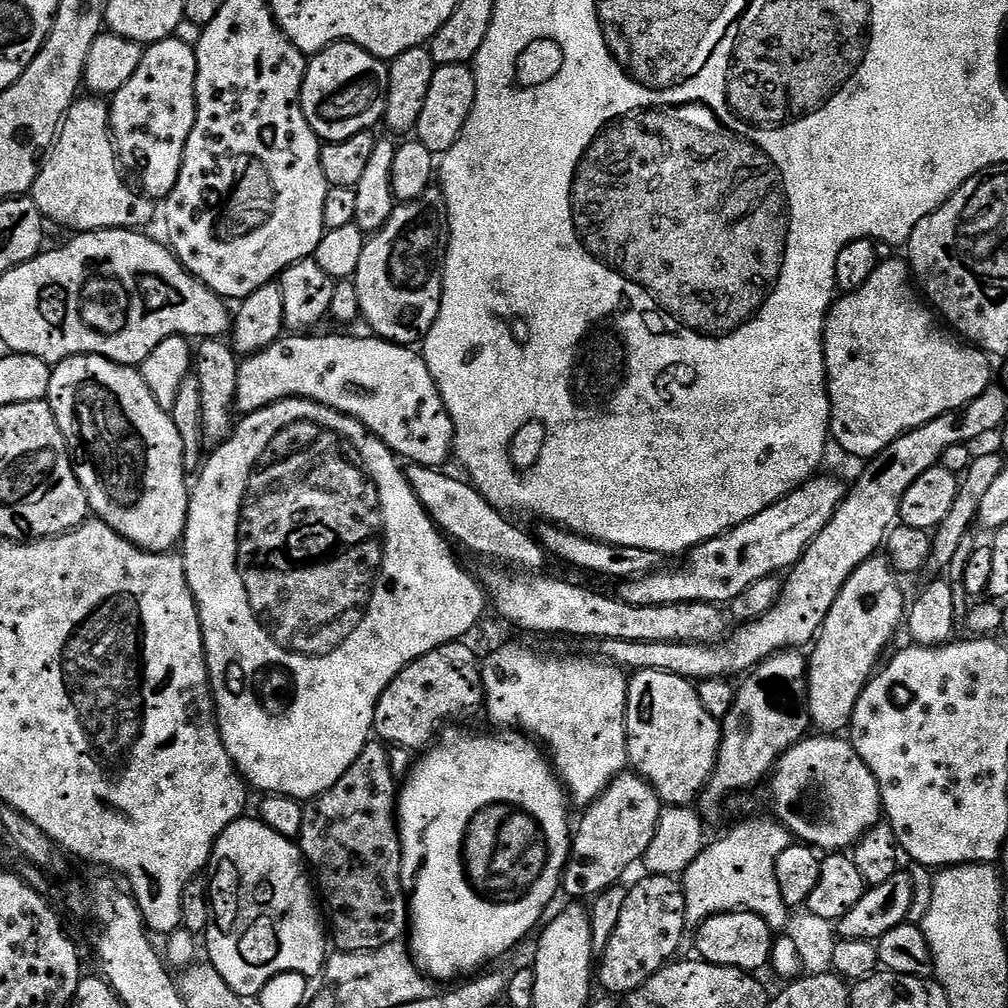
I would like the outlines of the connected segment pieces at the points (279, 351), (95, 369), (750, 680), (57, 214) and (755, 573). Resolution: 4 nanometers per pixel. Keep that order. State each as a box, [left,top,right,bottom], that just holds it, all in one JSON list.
[[235,334,453,468],[46,356,190,552],[698,649,812,811],[30,98,153,233],[619,475,846,606]]

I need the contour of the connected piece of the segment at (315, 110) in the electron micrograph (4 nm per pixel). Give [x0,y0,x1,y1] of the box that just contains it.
[300,40,388,142]

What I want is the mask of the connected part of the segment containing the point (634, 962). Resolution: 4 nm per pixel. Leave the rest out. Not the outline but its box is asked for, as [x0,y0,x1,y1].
[598,874,686,994]

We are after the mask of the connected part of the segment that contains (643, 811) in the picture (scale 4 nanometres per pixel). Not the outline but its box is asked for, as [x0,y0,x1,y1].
[562,770,662,898]

